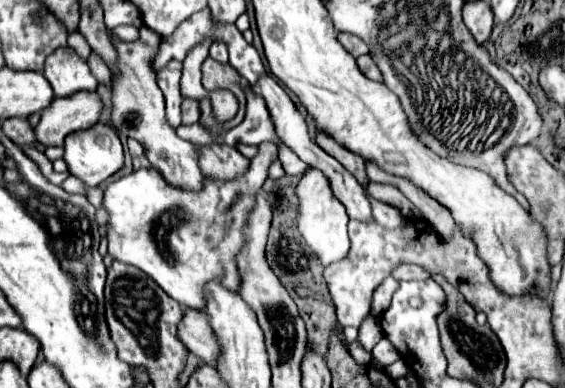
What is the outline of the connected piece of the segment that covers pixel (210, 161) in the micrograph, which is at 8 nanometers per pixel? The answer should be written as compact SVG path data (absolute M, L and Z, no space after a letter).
M196 145L198 167L206 177L214 179L234 179L242 175L250 159L246 159L236 147L228 145Z

